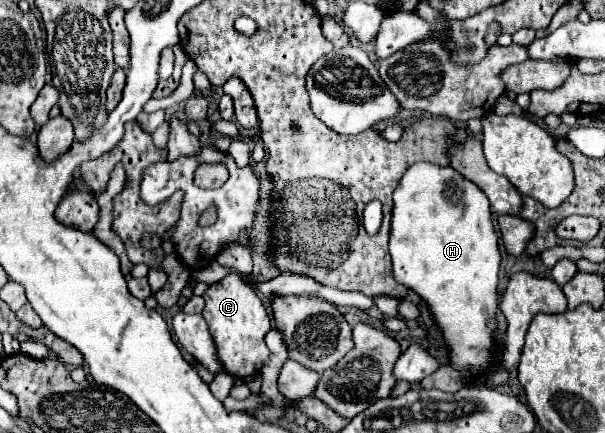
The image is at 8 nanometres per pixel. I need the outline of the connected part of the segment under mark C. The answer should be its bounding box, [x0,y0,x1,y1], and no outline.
[202,274,270,380]

